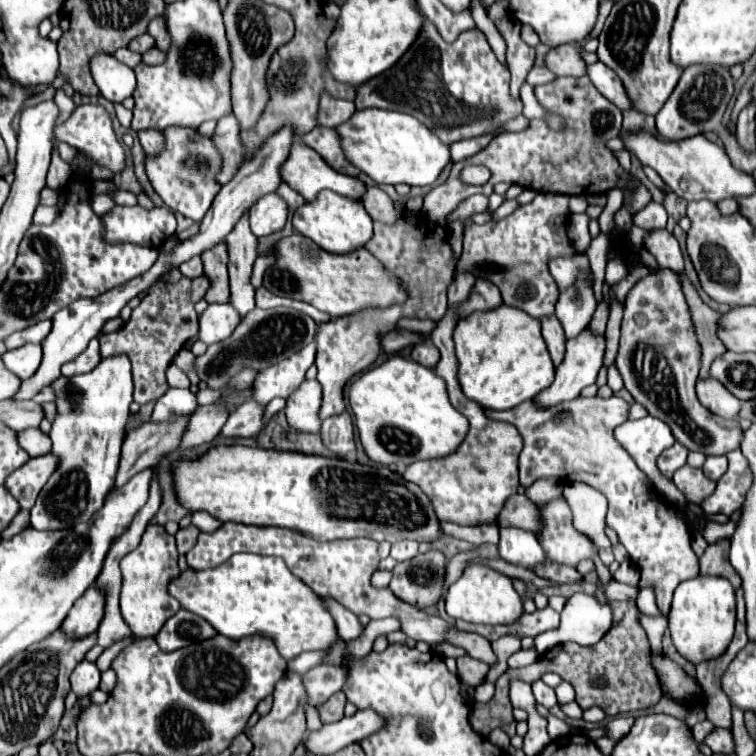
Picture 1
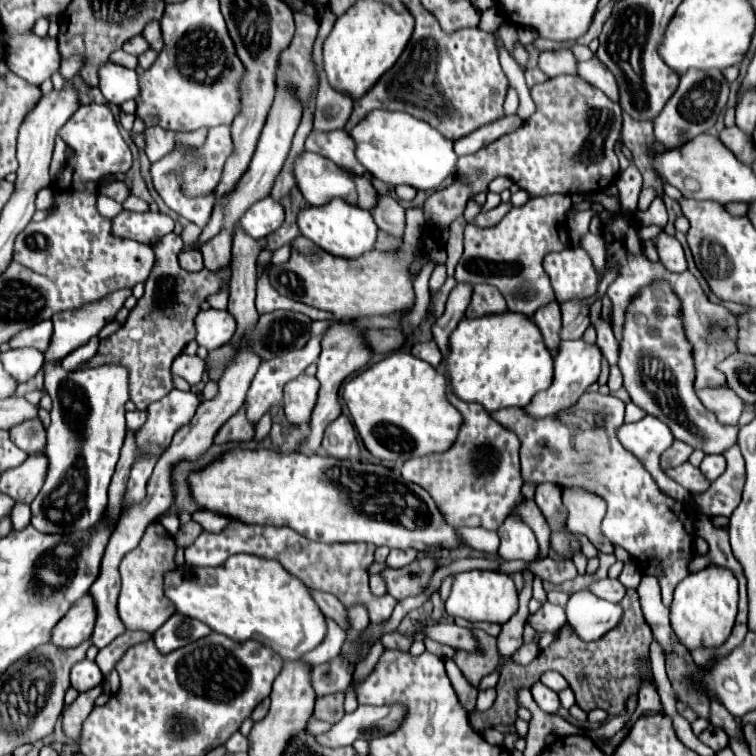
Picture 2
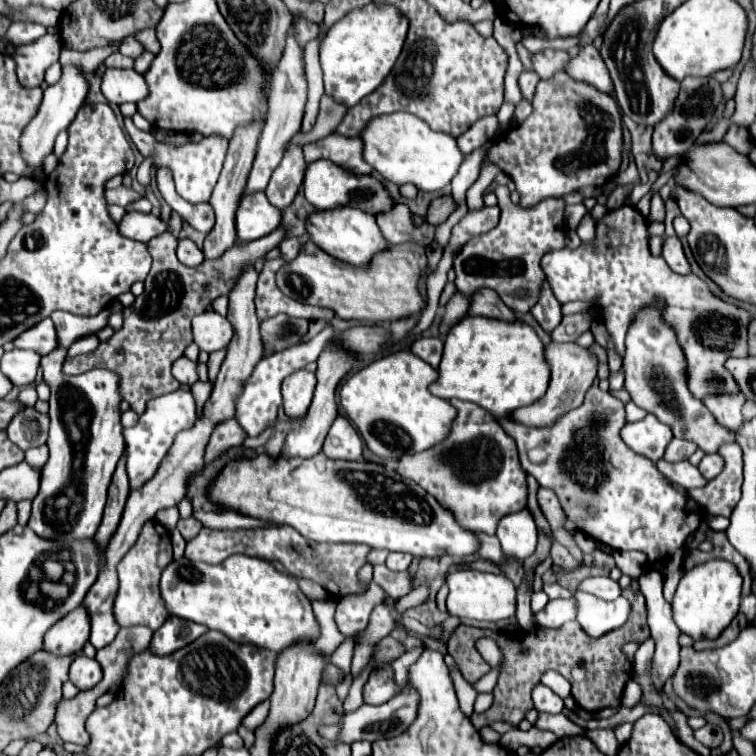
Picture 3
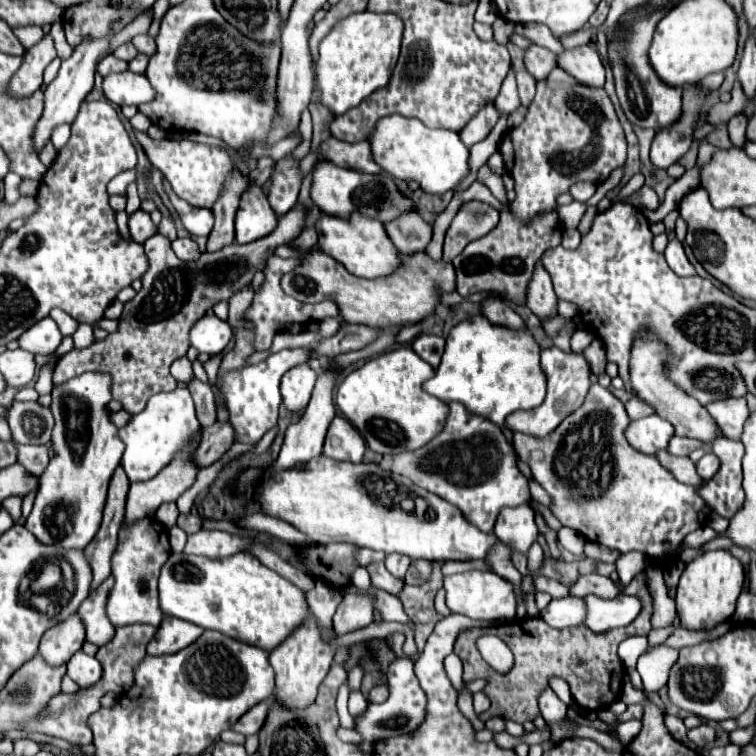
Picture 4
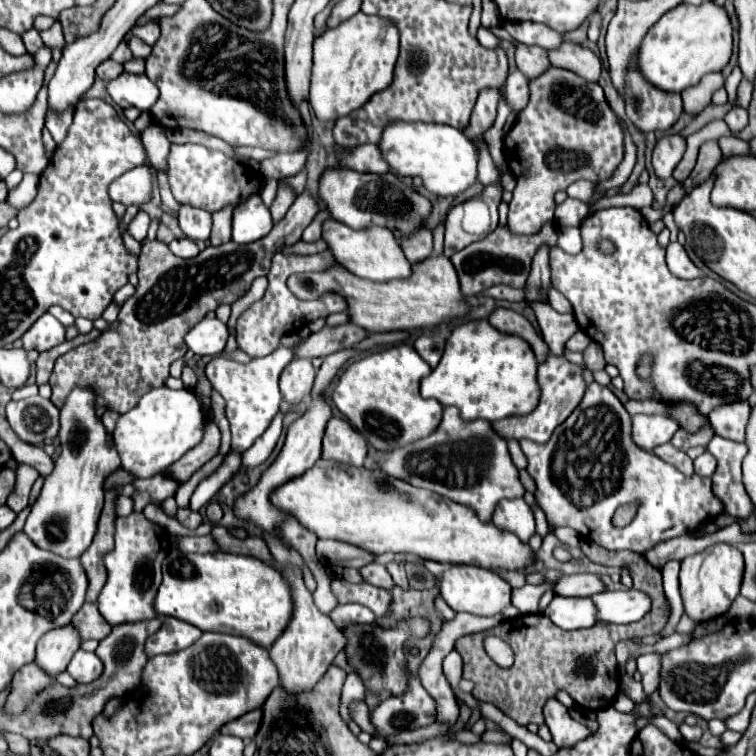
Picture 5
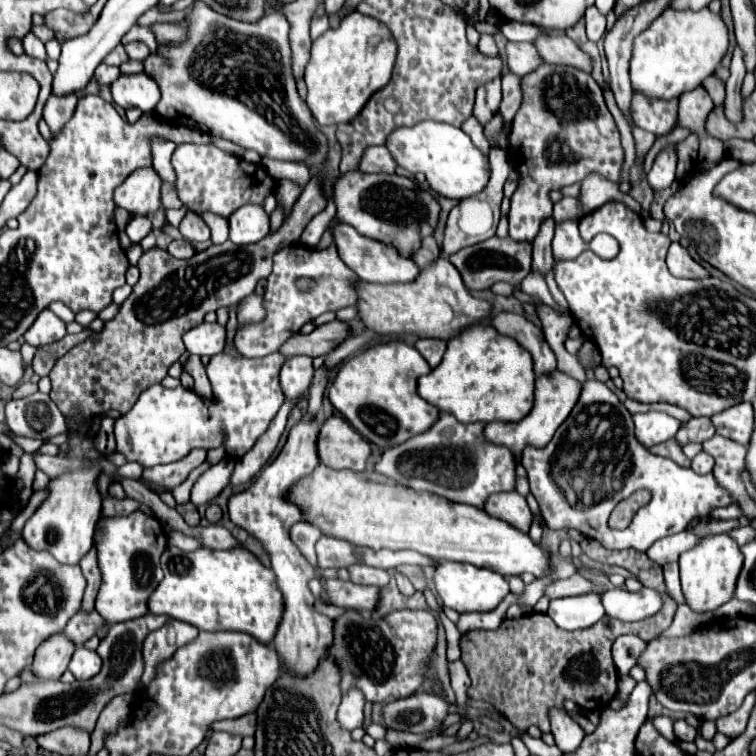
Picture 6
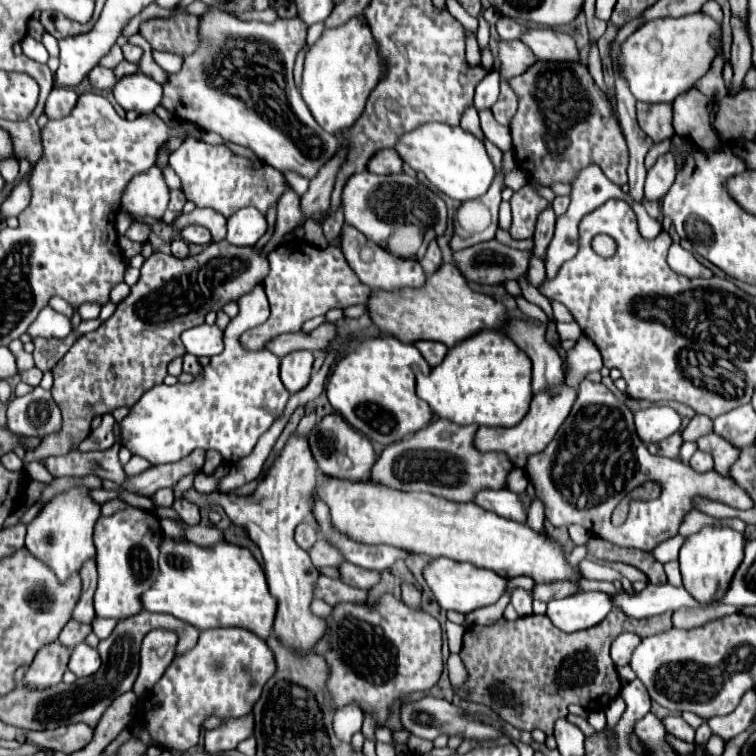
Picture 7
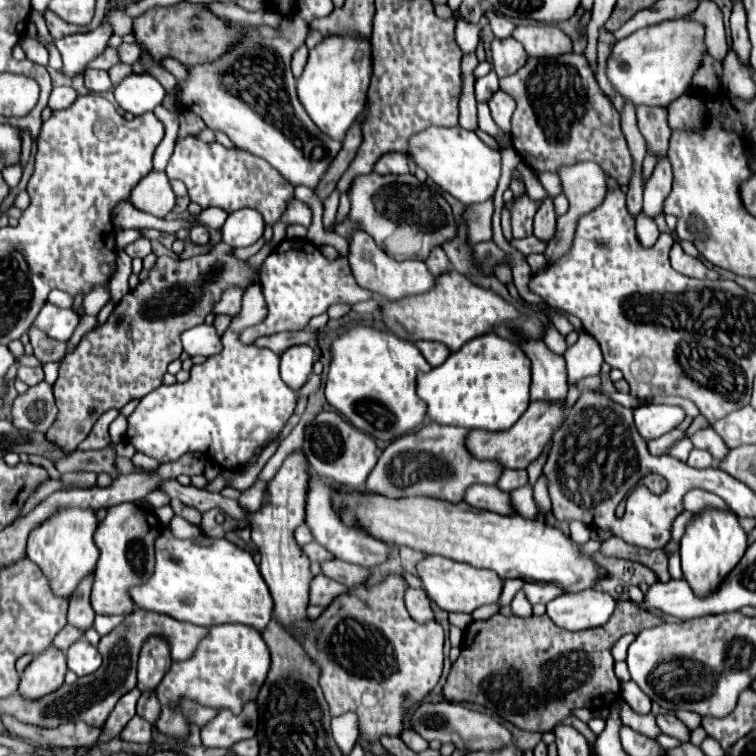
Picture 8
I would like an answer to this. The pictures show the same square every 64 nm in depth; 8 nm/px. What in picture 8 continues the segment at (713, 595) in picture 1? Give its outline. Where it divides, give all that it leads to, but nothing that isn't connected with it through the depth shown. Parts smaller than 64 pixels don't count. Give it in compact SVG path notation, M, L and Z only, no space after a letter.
M702 510L686 526L686 532L680 540L680 558L682 558L682 572L692 590L700 596L716 590L726 574L740 562L746 552L746 532L738 522L738 516L728 510Z

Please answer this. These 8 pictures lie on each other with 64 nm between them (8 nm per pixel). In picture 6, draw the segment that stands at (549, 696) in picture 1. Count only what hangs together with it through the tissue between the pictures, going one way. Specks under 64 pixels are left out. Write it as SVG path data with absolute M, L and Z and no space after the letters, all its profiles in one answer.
M552 710L552 712L550 712L550 724L552 724L552 736L554 736L554 740L556 740L556 746L558 746L564 754L576 752L586 734L584 734L584 730L566 714L566 710Z

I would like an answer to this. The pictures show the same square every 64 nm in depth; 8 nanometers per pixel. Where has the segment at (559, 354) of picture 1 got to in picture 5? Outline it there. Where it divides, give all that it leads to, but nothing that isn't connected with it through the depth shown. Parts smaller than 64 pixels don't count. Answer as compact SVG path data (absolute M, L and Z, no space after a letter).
M540 246L538 252L534 254L532 270L530 270L530 278L526 286L528 286L528 292L526 292L528 300L540 300L538 288L548 290L550 286L550 246Z

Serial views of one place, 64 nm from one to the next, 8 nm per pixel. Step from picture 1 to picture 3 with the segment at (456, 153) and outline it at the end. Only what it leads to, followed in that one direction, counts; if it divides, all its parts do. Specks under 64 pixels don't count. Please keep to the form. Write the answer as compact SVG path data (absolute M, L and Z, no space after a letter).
M494 114L488 118L480 118L464 134L458 136L458 146L464 154L470 154L474 148L486 144L496 130L498 130L498 118Z

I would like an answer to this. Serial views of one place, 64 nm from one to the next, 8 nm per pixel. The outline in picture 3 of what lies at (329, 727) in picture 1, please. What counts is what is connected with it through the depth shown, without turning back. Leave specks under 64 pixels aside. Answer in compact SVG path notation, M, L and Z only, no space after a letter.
M424 646L416 647L404 652L400 658L396 658L392 662L392 672L394 672L394 678L398 685L398 694L394 698L390 698L386 704L380 704L380 706L364 704L358 710L346 714L344 716L344 722L342 722L342 732L340 732L340 740L342 742L346 742L346 744L352 744L354 740L374 742L374 740L380 740L380 738L392 738L392 736L402 734L404 730L408 730L408 726L416 720L418 706L420 706L418 690L414 690L407 682L408 669L418 660L423 651Z

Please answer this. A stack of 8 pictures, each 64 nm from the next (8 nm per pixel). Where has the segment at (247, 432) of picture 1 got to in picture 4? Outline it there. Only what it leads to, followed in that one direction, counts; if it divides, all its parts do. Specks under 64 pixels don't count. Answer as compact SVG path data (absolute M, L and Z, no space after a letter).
M214 422L208 428L202 428L202 438L200 444L196 446L194 452L194 462L198 468L202 466L210 466L212 462L216 462L234 442L234 432L230 424L222 424L222 422Z

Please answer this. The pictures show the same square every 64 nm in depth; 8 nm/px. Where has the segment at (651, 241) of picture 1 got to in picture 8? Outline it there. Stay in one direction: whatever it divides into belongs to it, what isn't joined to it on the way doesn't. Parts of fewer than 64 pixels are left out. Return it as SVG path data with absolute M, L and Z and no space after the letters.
M678 242L672 246L670 262L672 262L674 270L678 270L678 272L682 272L684 276L690 276L690 278L698 278L698 280L704 280L704 278L716 280L716 278L720 278L720 274L716 270L712 270L712 268L706 268L702 264L702 260L684 254L684 250L680 248Z

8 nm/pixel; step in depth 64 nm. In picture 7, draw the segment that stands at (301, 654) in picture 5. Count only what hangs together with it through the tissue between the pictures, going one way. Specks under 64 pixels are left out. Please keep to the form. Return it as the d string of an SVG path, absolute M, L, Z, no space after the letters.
M290 436L280 458L272 464L270 472L266 474L266 478L254 490L252 496L234 496L222 492L204 494L204 492L196 492L196 488L184 492L184 500L194 502L198 508L222 506L234 524L244 526L250 532L250 540L260 548L264 558L264 574L268 580L270 594L280 604L276 610L274 634L284 644L304 652L310 652L326 630L326 622L310 612L312 588L318 578L318 572L308 552L302 550L294 540L296 526L300 522L306 522L310 516L312 494L316 490L316 472L318 466L310 454L306 438Z

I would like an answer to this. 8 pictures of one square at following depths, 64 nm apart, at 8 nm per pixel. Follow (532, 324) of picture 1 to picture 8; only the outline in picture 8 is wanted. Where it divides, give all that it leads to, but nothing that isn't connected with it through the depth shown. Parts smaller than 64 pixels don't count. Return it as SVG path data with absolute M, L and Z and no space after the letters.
M484 334L482 338L474 338L472 342L464 344L460 350L452 352L444 364L432 368L428 374L418 374L418 396L428 404L428 418L434 420L436 424L442 424L442 426L462 426L462 428L468 428L468 430L488 430L488 432L502 432L502 430L508 430L510 426L516 424L516 420L524 414L524 410L528 408L530 404L530 362L526 358L526 354L520 350L520 346L496 336L496 334Z

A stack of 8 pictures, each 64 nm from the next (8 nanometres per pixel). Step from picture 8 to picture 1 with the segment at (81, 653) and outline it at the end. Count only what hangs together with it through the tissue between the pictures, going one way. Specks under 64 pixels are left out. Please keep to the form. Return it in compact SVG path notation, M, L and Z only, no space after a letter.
M82 660L72 676L70 676L70 682L72 682L72 690L78 694L78 696L86 696L90 692L94 692L100 684L100 670L96 668L94 662L88 662L88 660Z

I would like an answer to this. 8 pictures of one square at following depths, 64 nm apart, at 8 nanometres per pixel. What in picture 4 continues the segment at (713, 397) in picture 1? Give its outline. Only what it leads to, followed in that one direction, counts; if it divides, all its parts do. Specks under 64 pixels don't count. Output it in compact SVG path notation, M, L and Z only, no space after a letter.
M746 398L718 400L718 402L712 402L710 406L706 406L706 410L714 418L714 422L718 424L722 436L726 436L730 440L740 440L744 422L750 416L748 406L746 406Z

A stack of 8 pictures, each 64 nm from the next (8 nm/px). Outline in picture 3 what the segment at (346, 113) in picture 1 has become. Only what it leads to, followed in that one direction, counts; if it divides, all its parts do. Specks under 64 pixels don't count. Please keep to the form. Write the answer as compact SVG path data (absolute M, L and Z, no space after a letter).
M324 96L320 102L320 112L318 112L318 120L316 120L314 128L308 133L298 132L287 144L287 148L291 145L303 147L307 143L310 144L310 142L316 142L320 138L326 138L328 134L334 132L334 126L340 124L344 114L346 114L346 110L342 104L336 104L332 98Z

